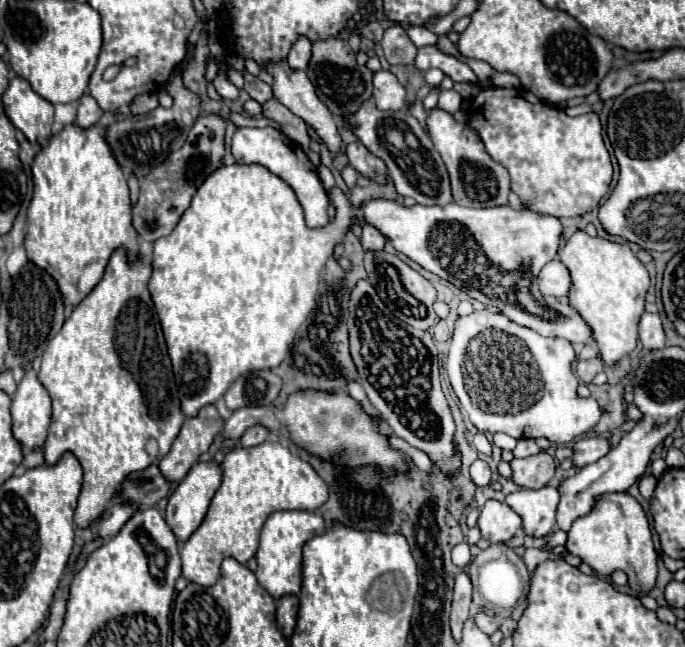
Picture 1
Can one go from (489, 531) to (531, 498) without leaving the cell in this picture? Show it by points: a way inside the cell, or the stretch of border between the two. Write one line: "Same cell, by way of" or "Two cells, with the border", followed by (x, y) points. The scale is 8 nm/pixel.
Two cells, with the border (503, 500), (510, 506), (510, 509), (512, 509), (512, 511), (518, 513), (518, 515), (522, 518), (522, 529)

